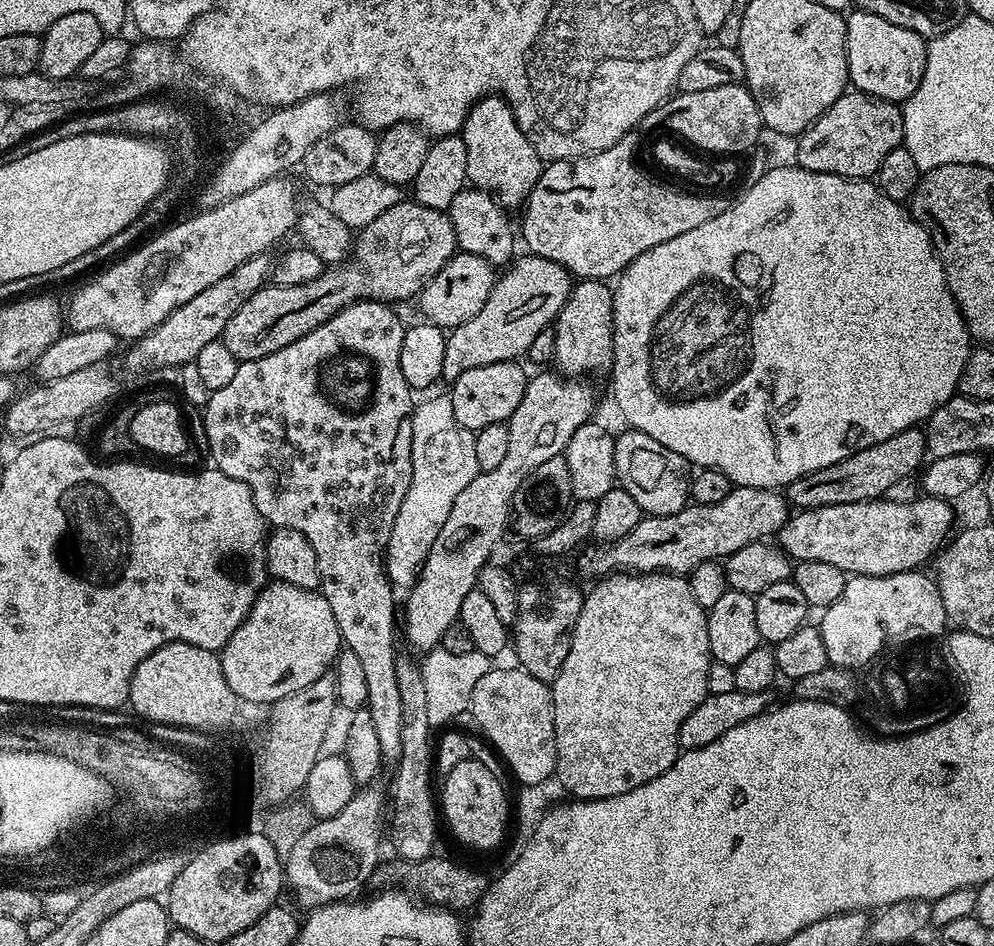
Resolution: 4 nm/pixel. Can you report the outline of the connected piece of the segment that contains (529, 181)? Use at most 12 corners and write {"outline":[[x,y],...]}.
{"outline":[[507,100],[469,110],[467,183],[519,209],[546,164]]}

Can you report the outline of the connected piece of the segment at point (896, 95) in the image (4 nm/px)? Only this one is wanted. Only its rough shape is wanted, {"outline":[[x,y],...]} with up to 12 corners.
{"outline":[[878,14],[846,19],[851,87],[903,102],[926,70],[925,37]]}

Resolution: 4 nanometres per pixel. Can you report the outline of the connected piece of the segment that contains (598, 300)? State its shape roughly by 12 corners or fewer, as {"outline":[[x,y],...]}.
{"outline":[[573,283],[552,358],[568,378],[612,363],[612,288]]}

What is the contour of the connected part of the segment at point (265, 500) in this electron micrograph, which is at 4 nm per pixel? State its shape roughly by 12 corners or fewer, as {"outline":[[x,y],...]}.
{"outline":[[358,300],[202,408],[219,472],[314,546],[399,733],[384,567],[412,477],[405,321]]}

